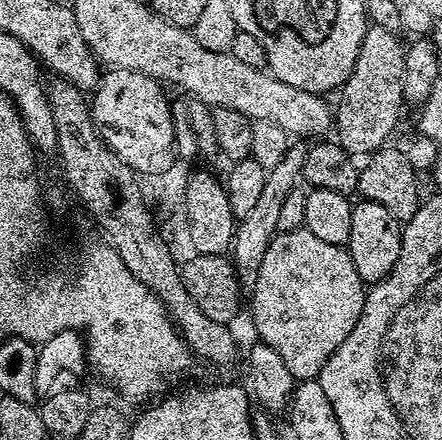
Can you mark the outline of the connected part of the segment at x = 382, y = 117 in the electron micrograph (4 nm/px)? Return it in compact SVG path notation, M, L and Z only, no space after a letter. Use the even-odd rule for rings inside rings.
M367 26L364 41L361 42L354 71L343 83L340 103L334 113L334 131L337 142L351 156L361 157L373 154L389 139L404 105L403 95L403 44L399 36L383 26Z

